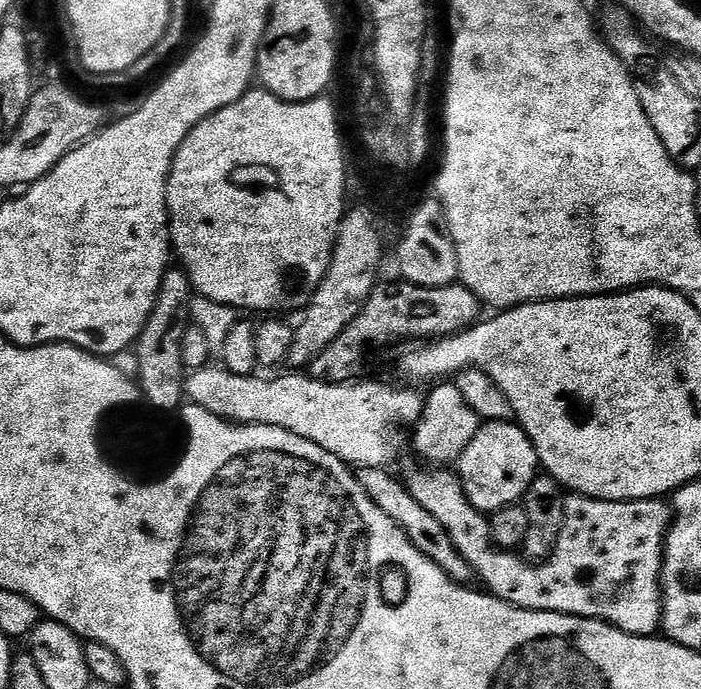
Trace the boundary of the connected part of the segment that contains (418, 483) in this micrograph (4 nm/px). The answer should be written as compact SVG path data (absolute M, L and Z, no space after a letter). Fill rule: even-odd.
M420 466L416 468L409 476L406 476L408 492L419 502L424 509L430 510L438 522L442 522L448 537L454 542L458 554L466 558L468 567L472 569L475 579L481 580L483 587L499 600L504 600L507 604L512 604L516 608L525 608L531 612L561 612L567 616L587 616L589 620L602 620L605 624L612 624L615 628L621 628L623 632L629 632L635 636L654 636L661 631L662 621L665 615L665 589L662 587L662 577L665 575L665 556L664 546L668 542L668 531L672 528L672 517L674 515L671 507L663 499L654 500L595 500L589 496L578 496L575 494L568 496L566 502L566 518L562 522L562 534L556 543L554 554L548 560L533 562L523 555L517 554L512 550L501 550L492 543L492 535L488 529L489 517L485 513L479 512L466 498L464 487L460 481L459 475L452 470L437 470L432 466Z

